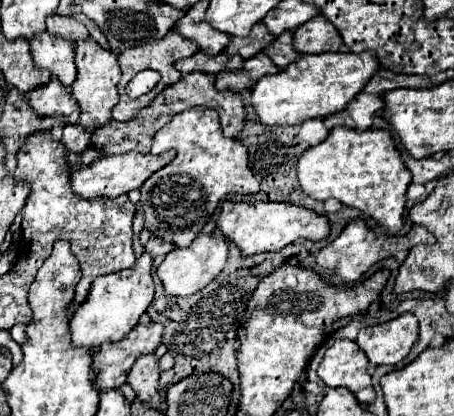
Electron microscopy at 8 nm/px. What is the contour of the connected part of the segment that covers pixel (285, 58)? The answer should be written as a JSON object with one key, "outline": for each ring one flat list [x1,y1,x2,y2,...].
{"outline":[[287,31,287,33,279,35,277,41,265,49,265,53,271,57,271,61,273,61,279,69,285,69,287,65,291,65,291,63,299,57,299,53,297,53,295,47,293,47,293,33]]}

